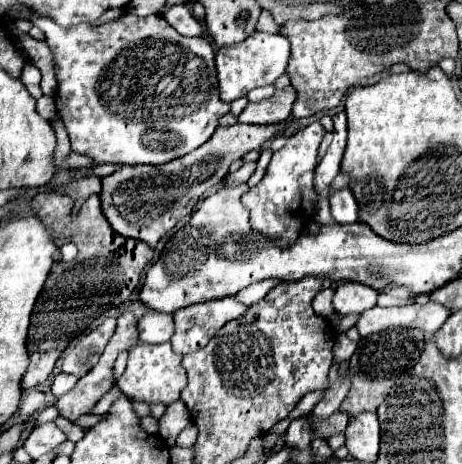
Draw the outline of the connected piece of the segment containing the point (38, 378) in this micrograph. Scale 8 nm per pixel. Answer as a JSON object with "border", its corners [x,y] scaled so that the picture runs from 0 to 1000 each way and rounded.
{"border":[[[110,403],[84,407],[67,438],[84,476],[106,489],[115,515],[136,515],[136,524],[162,524],[171,545],[158,563],[128,563],[110,575],[110,588],[84,631],[67,679],[58,752],[67,765],[63,800],[50,813],[50,838],[76,834],[110,808],[119,778],[132,756],[175,722],[214,679],[223,679],[240,662],[258,662],[284,649],[288,627],[301,614],[310,580],[331,558],[331,537],[318,524],[262,511],[236,489],[219,455],[219,433],[210,420],[193,425],[167,463],[158,459],[158,429],[132,416],[115,416]]]}

